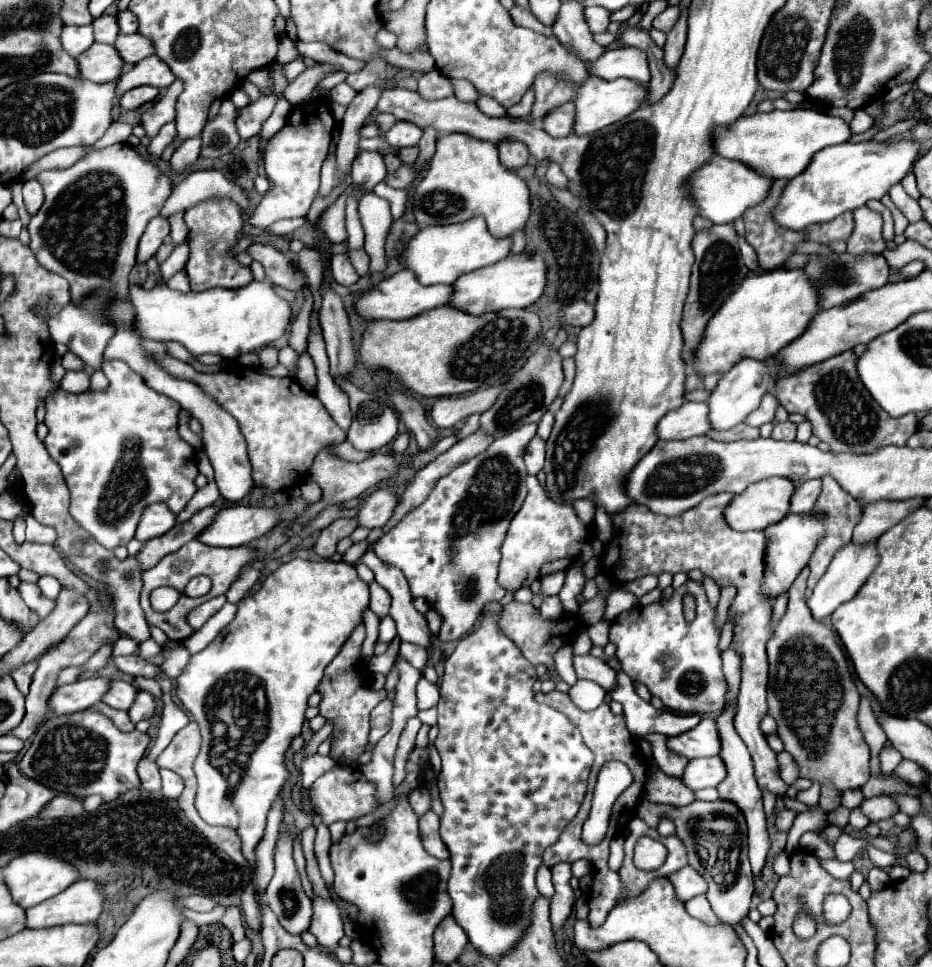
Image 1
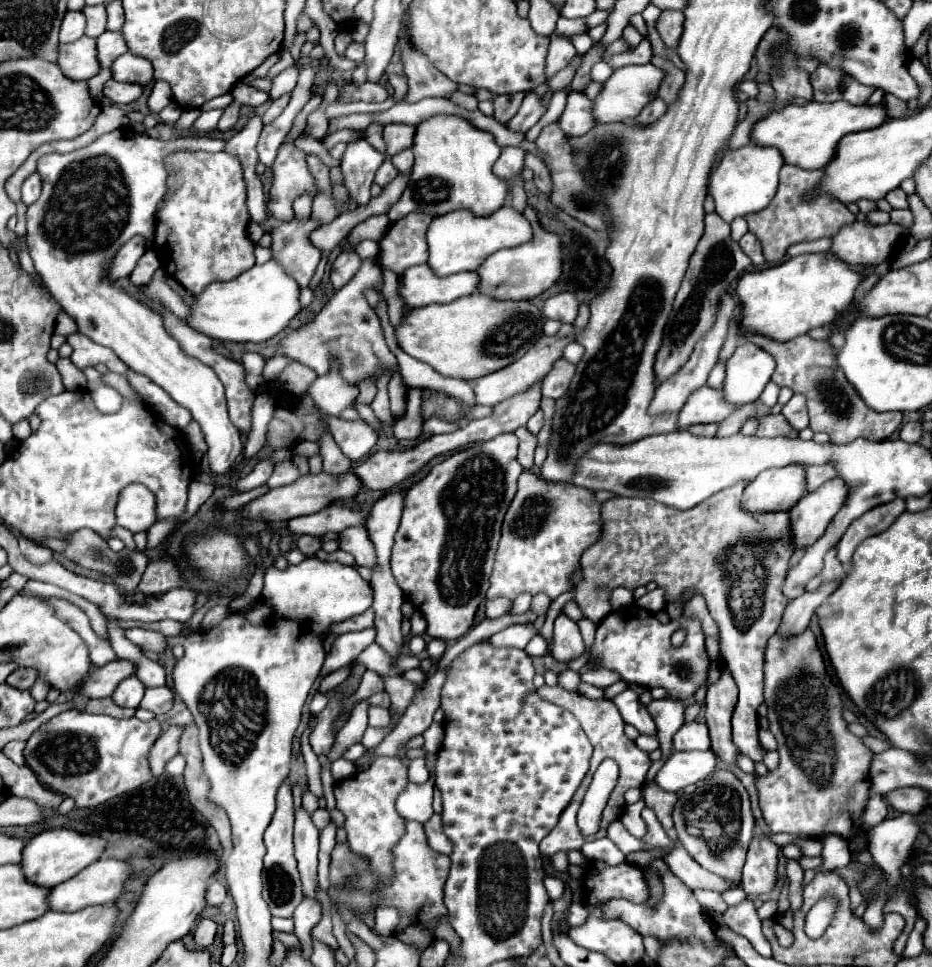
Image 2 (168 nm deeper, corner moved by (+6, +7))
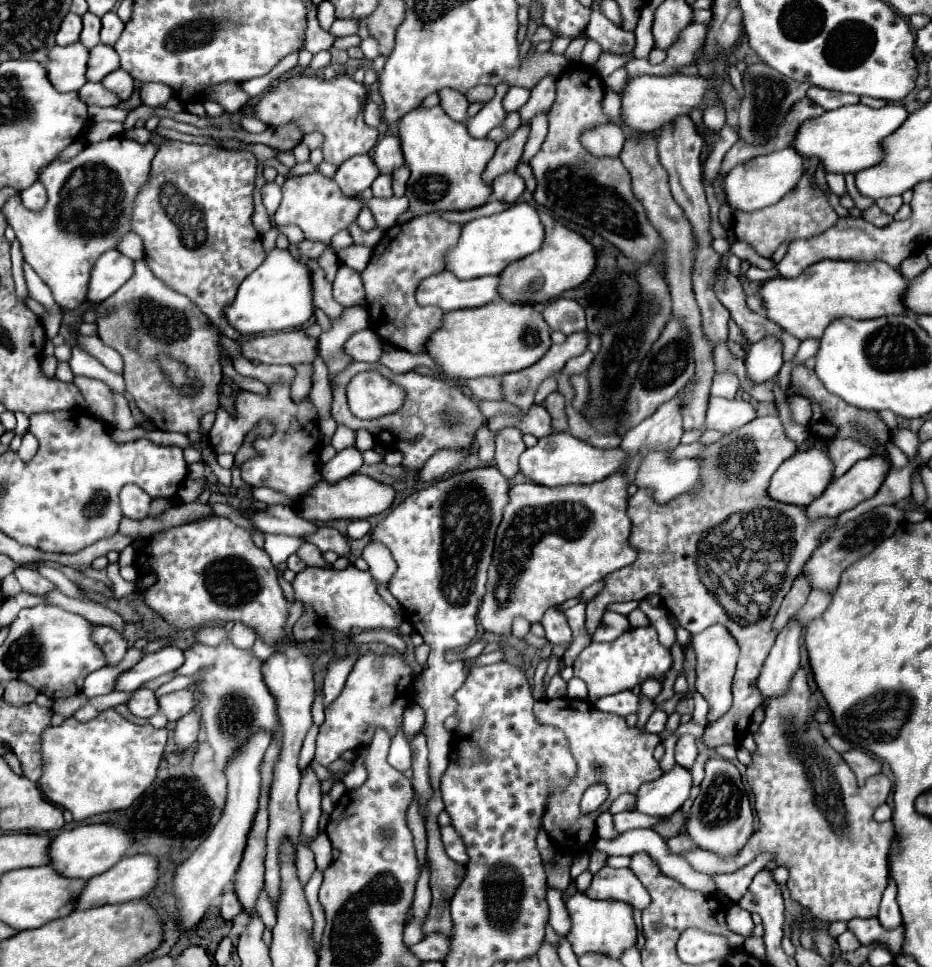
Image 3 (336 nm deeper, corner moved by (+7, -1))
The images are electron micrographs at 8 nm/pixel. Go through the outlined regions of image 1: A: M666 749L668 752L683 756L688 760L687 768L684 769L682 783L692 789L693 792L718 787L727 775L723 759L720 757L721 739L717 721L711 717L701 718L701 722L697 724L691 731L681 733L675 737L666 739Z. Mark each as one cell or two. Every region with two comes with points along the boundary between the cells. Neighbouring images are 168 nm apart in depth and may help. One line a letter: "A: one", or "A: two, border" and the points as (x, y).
A: two, border (719, 756), (708, 755), (688, 760)

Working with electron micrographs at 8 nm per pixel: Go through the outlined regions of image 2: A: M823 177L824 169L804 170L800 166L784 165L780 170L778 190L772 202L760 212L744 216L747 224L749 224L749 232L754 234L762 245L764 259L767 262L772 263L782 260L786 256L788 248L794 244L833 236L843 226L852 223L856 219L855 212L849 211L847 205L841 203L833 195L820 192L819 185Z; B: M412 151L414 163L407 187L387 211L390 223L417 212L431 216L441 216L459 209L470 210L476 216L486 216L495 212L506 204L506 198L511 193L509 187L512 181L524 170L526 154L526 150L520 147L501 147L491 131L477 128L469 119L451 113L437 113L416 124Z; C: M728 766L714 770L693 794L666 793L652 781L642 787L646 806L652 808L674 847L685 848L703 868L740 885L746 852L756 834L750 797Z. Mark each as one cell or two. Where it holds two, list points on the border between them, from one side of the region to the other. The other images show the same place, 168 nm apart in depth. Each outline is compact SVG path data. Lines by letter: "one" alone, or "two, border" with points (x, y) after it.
A: one
B: two, border (503, 147), (491, 168), (496, 175), (510, 184)
C: two, border (678, 793), (673, 806), (672, 819), (680, 844)

